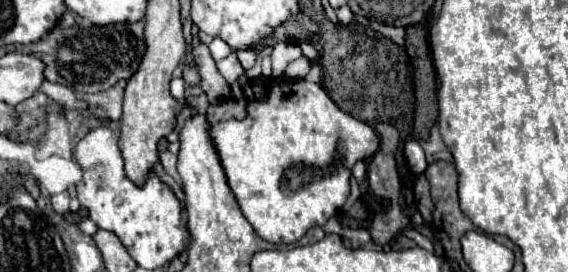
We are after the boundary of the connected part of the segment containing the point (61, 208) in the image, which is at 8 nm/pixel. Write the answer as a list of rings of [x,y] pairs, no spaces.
[[[61,192],[61,194],[51,196],[51,204],[53,204],[53,210],[57,214],[65,214],[69,210],[69,194],[67,192]]]

